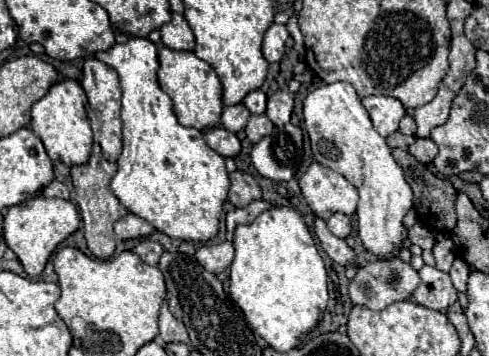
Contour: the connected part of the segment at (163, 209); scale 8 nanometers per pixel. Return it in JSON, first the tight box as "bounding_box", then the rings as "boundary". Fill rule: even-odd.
{"bounding_box":[96,37,228,241],"boundary":[[[132,37],[122,45],[114,45],[108,51],[96,53],[96,57],[116,69],[122,85],[122,133],[124,133],[124,151],[118,157],[118,171],[110,183],[112,193],[120,203],[134,215],[148,219],[158,231],[168,237],[184,241],[208,241],[218,233],[218,221],[222,215],[222,205],[228,197],[228,173],[224,167],[224,157],[212,151],[204,135],[198,129],[182,127],[172,111],[170,97],[158,85],[158,47],[150,39]]]}

